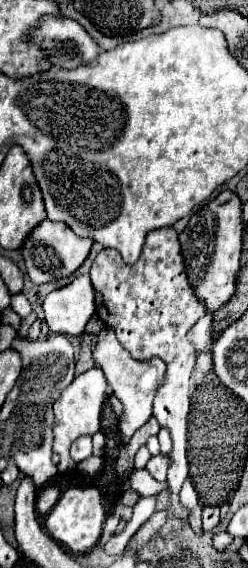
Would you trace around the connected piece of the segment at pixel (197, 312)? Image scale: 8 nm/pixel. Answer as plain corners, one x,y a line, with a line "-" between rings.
172,227
154,229
146,237
144,251
134,265
126,265
116,249
104,249
98,253
92,271
92,285
96,289
96,313
106,327
110,327
122,347
138,361
160,357
166,363
166,375
154,397
152,415
170,431
172,453
168,469
170,487
170,511
176,519
188,525
188,509
180,503
180,487
188,479
186,459
186,425
190,413
190,373
196,363
196,349
188,339
188,331
208,311
188,281
184,257
178,241
178,233

